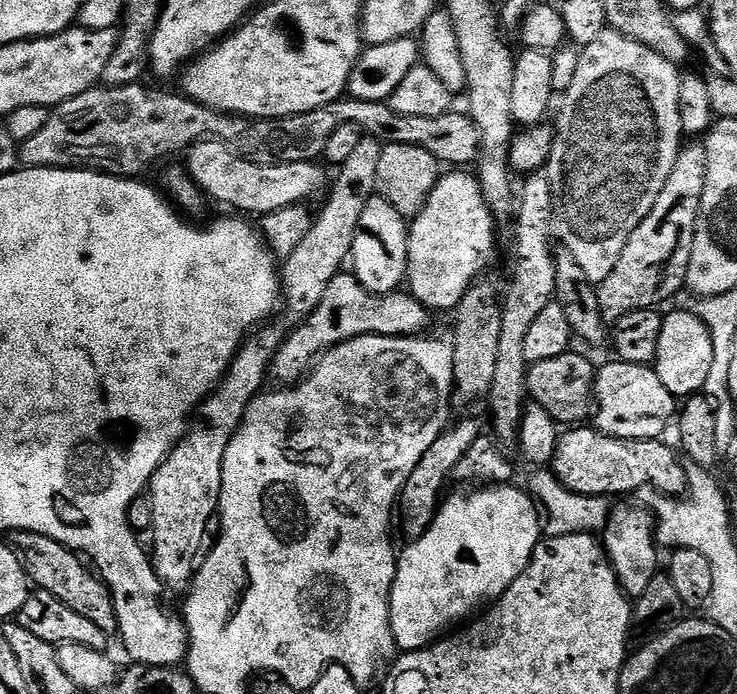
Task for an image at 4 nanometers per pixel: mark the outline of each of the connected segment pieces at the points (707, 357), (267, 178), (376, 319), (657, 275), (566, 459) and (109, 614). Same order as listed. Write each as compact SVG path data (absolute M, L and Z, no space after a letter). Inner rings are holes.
M691 310L667 313L662 322L662 334L658 338L658 354L654 367L662 386L677 398L687 398L704 392L706 378L710 378L710 366L714 366L714 342L710 330Z
M205 138L196 141L186 149L188 156L188 165L186 171L192 177L197 188L209 201L217 200L220 204L225 204L228 208L237 208L237 213L248 214L244 212L260 212L259 214L271 214L280 208L288 208L297 202L309 202L316 195L323 193L329 187L330 176L323 172L319 163L307 160L306 162L290 162L289 164L255 164L246 162L242 156L223 144L220 140Z
M341 271L339 276L335 276L334 279L332 279L330 286L326 286L326 294L322 294L322 302L318 302L318 306L314 309L314 311L312 311L307 318L301 320L299 324L295 325L295 327L293 327L291 331L285 335L284 345L276 352L276 356L272 360L272 367L270 369L271 379L273 381L276 379L278 382L277 385L280 386L291 386L293 384L298 384L301 380L305 379L306 373L309 371L309 369L315 365L316 361L319 360L329 348L334 348L337 344L344 344L346 341L353 340L359 336L403 336L405 338L412 338L417 334L420 334L415 334L415 332L420 332L424 327L427 326L428 316L430 316L429 309L425 308L423 304L418 303L407 291L397 290L394 292L387 292L384 296L376 296L373 294L373 292L367 292L367 290L365 290L365 288L359 284L358 281L356 281L356 277L351 271Z
M692 142L692 145L681 147L678 158L674 162L674 170L670 170L670 178L658 194L654 202L654 210L642 218L642 222L623 241L618 255L615 257L609 276L595 289L598 306L601 308L602 318L608 326L618 322L626 314L643 308L656 308L663 300L668 300L679 288L685 287L690 266L690 254L694 246L694 230L696 229L696 215L702 202L702 190L706 186L706 147L703 143Z
M572 426L559 437L550 469L561 486L578 495L614 498L623 492L646 488L668 496L683 497L689 491L689 469L677 449L664 443L663 439L615 440L592 426Z
M12 531L8 534L8 542L20 553L29 581L37 589L50 592L70 610L88 618L107 634L113 631L112 593L100 577L84 566L85 561L77 553L46 535L32 531Z

